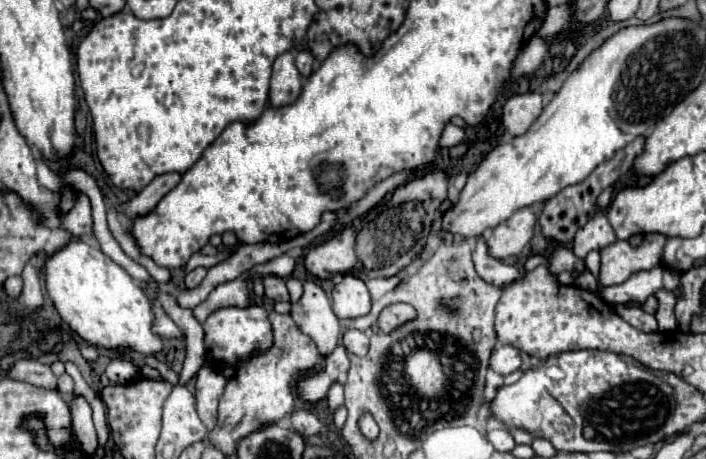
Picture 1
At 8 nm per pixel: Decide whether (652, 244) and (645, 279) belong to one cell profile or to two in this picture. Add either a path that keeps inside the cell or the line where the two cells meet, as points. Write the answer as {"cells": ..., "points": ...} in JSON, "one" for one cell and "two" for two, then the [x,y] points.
{"cells":"two","points":[[601,287],[623,284],[632,274],[636,274],[640,270],[651,270],[662,264]]}

